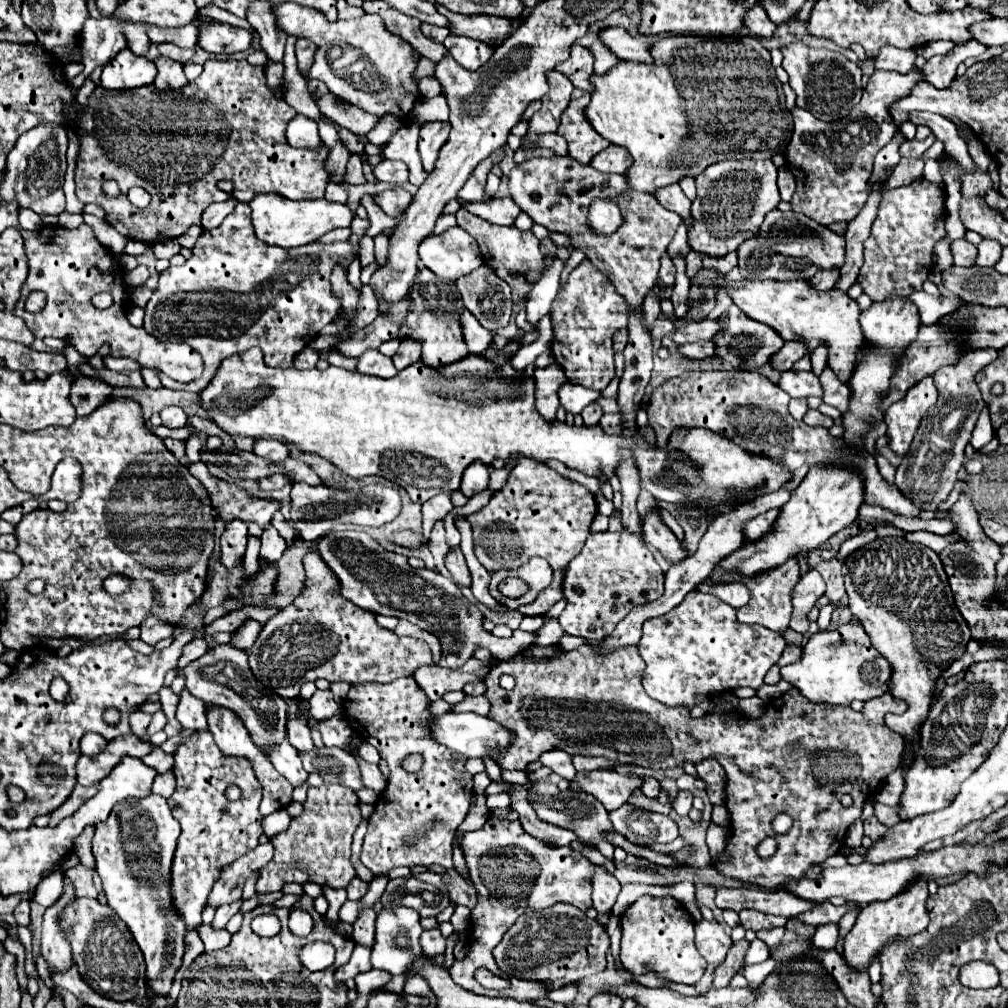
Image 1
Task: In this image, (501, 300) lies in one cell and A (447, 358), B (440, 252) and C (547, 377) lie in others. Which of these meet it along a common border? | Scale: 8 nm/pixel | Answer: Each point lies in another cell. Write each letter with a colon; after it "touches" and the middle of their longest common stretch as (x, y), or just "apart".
A: touches (458, 293)
B: touches (469, 272)
C: apart

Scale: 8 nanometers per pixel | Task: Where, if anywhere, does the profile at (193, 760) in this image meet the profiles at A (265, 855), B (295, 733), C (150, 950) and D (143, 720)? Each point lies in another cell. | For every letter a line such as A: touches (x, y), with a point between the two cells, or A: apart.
A: touches (226, 865)
B: apart
C: touches (172, 864)
D: apart

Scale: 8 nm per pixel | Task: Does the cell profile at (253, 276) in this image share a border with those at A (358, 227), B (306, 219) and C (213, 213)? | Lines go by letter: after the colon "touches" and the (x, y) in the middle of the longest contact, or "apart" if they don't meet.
A: touches (351, 244)
B: touches (271, 244)
C: touches (223, 219)

